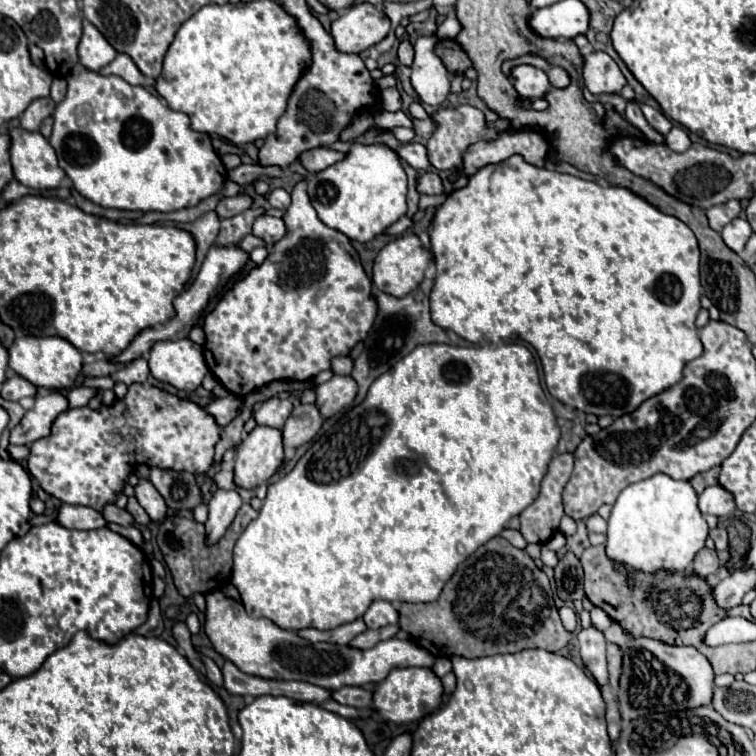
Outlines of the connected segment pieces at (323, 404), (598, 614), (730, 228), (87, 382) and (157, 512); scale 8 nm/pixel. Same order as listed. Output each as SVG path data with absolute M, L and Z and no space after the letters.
M333 375L333 379L329 379L327 383L317 387L315 405L321 413L321 417L329 419L335 413L339 413L341 409L345 409L347 405L351 405L355 395L357 395L357 383L351 377Z
M599 607L591 609L591 621L593 621L595 627L599 627L599 631L605 631L611 625L611 617L603 609L599 609Z
M737 217L737 219L733 219L731 223L727 223L727 225L723 227L721 237L723 237L723 241L725 241L725 245L727 245L729 249L733 249L737 255L741 255L745 243L747 243L747 239L751 237L751 233L753 233L753 231L751 231L747 219Z
M110 376L105 377L85 377L83 385L86 387L92 387L102 390L112 390L114 386L114 381Z
M139 481L139 485L135 487L135 497L139 501L139 505L147 511L147 515L151 517L151 521L163 521L167 515L167 505L163 501L163 497L159 495L159 491L155 491L155 487L149 481Z

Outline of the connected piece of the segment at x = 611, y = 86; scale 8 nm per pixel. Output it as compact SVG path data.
M601 51L587 53L585 55L585 67L583 67L585 85L591 93L621 93L621 89L627 85L627 79L623 77L617 63Z

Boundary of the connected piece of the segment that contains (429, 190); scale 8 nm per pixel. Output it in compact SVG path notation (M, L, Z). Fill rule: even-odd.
M421 173L417 175L417 191L425 195L439 195L443 191L443 183L437 173Z

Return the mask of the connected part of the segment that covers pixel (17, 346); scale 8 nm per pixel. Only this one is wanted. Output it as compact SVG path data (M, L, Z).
M21 337L15 339L9 349L9 367L35 387L61 391L75 387L77 377L81 375L83 359L81 353L61 337Z

